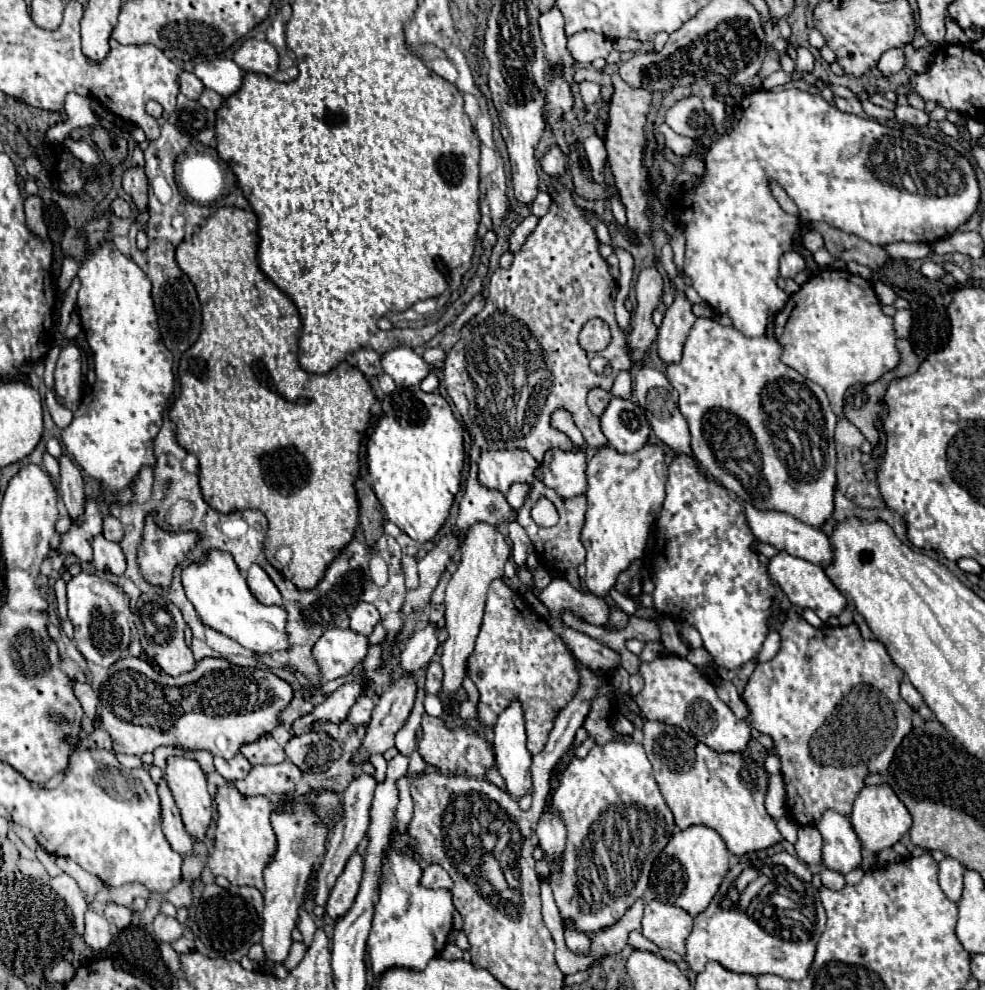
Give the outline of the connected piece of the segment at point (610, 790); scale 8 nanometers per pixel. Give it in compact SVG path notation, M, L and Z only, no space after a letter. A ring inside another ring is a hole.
M635 739L611 741L605 745L595 745L583 759L573 757L569 767L563 771L561 785L553 795L553 805L567 825L563 873L553 873L549 879L557 907L561 915L573 919L577 929L583 933L595 933L611 927L639 897L643 897L649 887L651 867L677 829L673 813L657 787L653 767L643 751L643 745Z

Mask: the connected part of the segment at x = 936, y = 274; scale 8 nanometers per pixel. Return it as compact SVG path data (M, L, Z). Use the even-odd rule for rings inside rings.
M927 261L927 263L923 263L923 267L921 267L921 273L923 273L925 277L929 277L929 279L941 279L943 275L947 275L947 271L945 271L941 265L933 263L933 261Z

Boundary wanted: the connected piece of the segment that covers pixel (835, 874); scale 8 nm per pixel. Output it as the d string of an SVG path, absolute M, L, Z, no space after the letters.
M823 869L823 871L821 871L821 879L823 879L823 885L829 887L829 889L833 889L833 891L839 891L839 889L845 887L845 877L843 877L843 873L839 873L839 871Z

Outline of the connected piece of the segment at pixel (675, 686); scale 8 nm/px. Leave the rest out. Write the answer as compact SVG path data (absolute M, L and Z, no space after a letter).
M659 655L651 663L641 663L639 675L643 677L645 685L641 693L635 697L635 701L647 719L663 721L667 725L675 725L681 729L683 725L687 725L687 731L695 735L695 739L721 753L745 751L751 739L749 725L733 715L733 711L717 697L715 687L707 681L707 677L703 677L699 669L691 665L687 659L677 655Z

